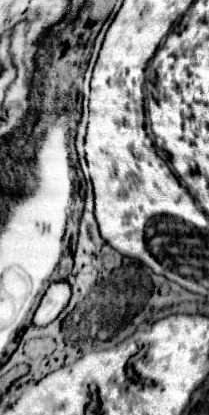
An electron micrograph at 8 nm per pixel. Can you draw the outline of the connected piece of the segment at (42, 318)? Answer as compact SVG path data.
M67 281L53 283L45 291L45 295L41 297L41 303L39 303L39 307L37 307L35 315L33 315L33 325L45 327L47 323L51 323L63 311L69 297L71 297L71 287L69 287Z

